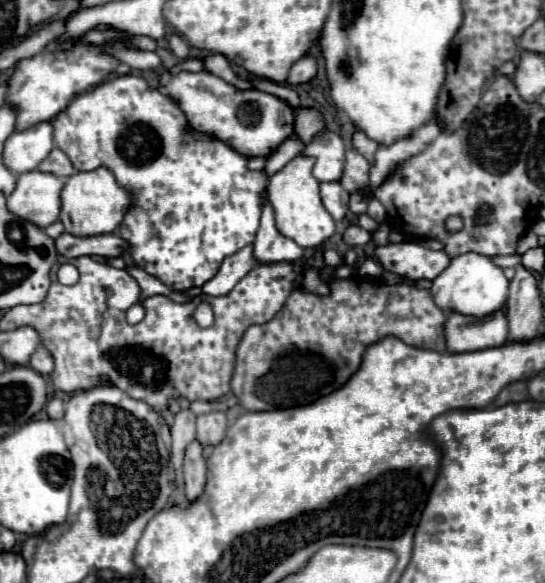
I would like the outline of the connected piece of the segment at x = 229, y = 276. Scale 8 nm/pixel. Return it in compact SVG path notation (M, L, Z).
M246 245L246 249L240 249L238 253L226 257L226 261L222 261L218 273L206 281L206 285L202 285L202 293L216 297L216 295L226 295L234 289L234 285L250 271L254 269L256 261L254 261L254 247Z

